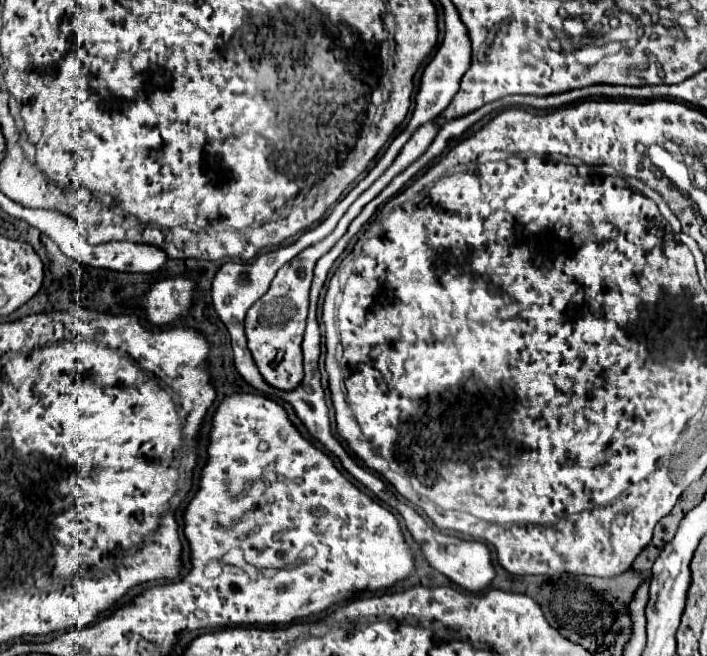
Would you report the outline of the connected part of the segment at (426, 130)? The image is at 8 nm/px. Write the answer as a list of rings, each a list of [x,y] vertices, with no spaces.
[[[435,118],[427,124],[423,124],[421,128],[417,128],[411,136],[411,140],[403,146],[403,150],[399,152],[399,156],[395,158],[395,162],[387,168],[387,172],[375,180],[345,212],[343,220],[337,224],[337,228],[321,242],[305,248],[303,252],[299,252],[291,262],[287,262],[277,276],[271,282],[271,288],[267,290],[267,294],[263,298],[259,298],[247,312],[245,318],[245,334],[247,334],[247,342],[249,342],[249,350],[253,354],[253,360],[261,372],[261,376],[275,388],[281,390],[293,390],[301,378],[303,378],[303,352],[301,352],[301,342],[303,342],[303,334],[305,334],[305,320],[307,320],[307,306],[309,306],[309,286],[311,286],[311,278],[313,278],[313,268],[317,258],[321,258],[323,254],[327,254],[335,242],[347,232],[351,220],[363,210],[365,204],[369,204],[399,172],[403,172],[409,164],[413,164],[433,142],[433,138],[437,136],[437,130],[441,128],[443,118]]]

